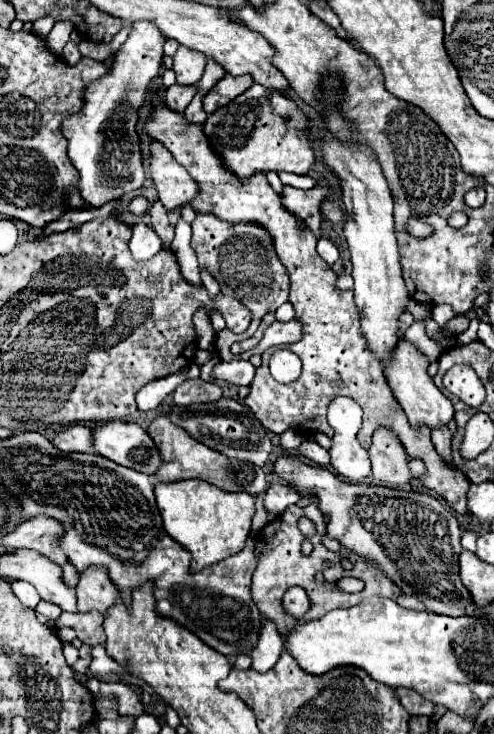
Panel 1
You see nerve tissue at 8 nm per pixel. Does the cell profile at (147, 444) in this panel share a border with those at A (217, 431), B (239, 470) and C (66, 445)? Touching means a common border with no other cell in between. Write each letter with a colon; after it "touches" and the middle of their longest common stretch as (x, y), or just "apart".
A: apart
B: touches (157, 450)
C: touches (90, 438)

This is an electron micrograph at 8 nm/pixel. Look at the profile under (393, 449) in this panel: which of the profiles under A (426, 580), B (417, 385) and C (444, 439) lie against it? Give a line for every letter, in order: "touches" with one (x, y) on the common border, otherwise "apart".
A: touches (391, 486)
B: apart
C: apart

